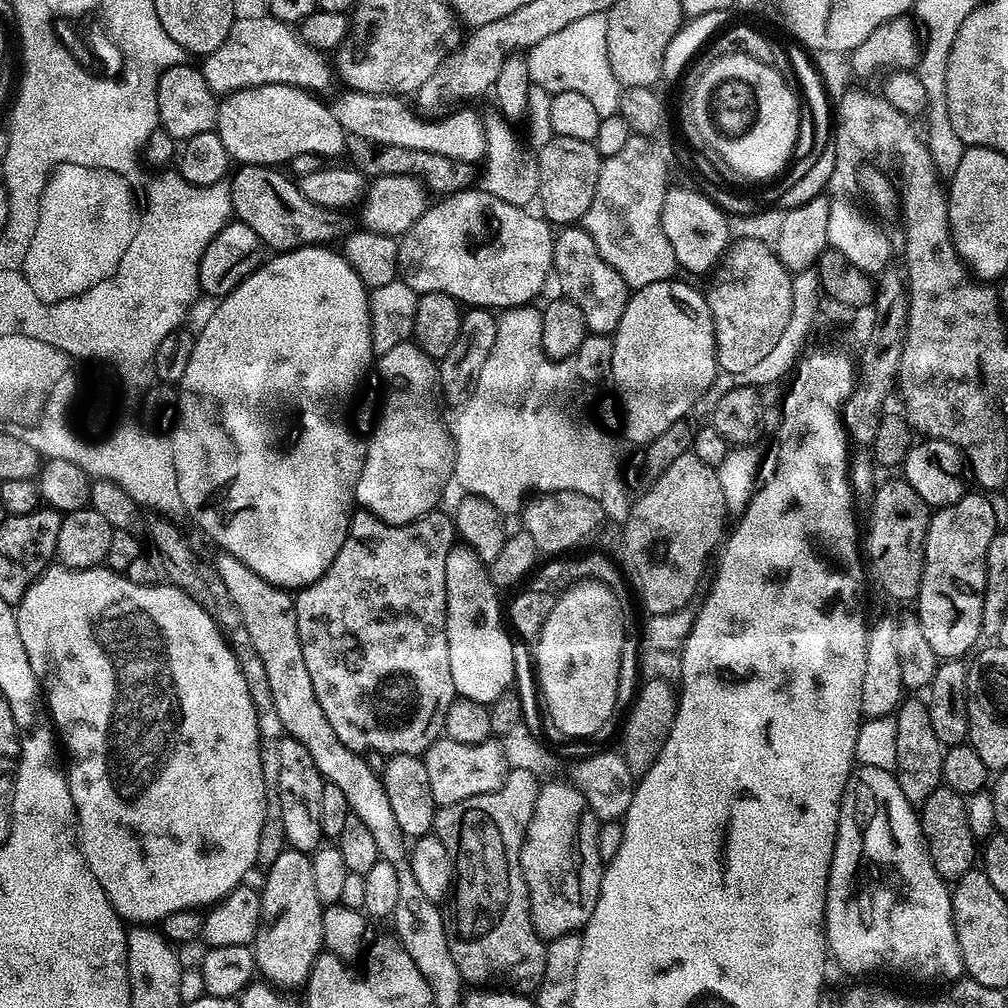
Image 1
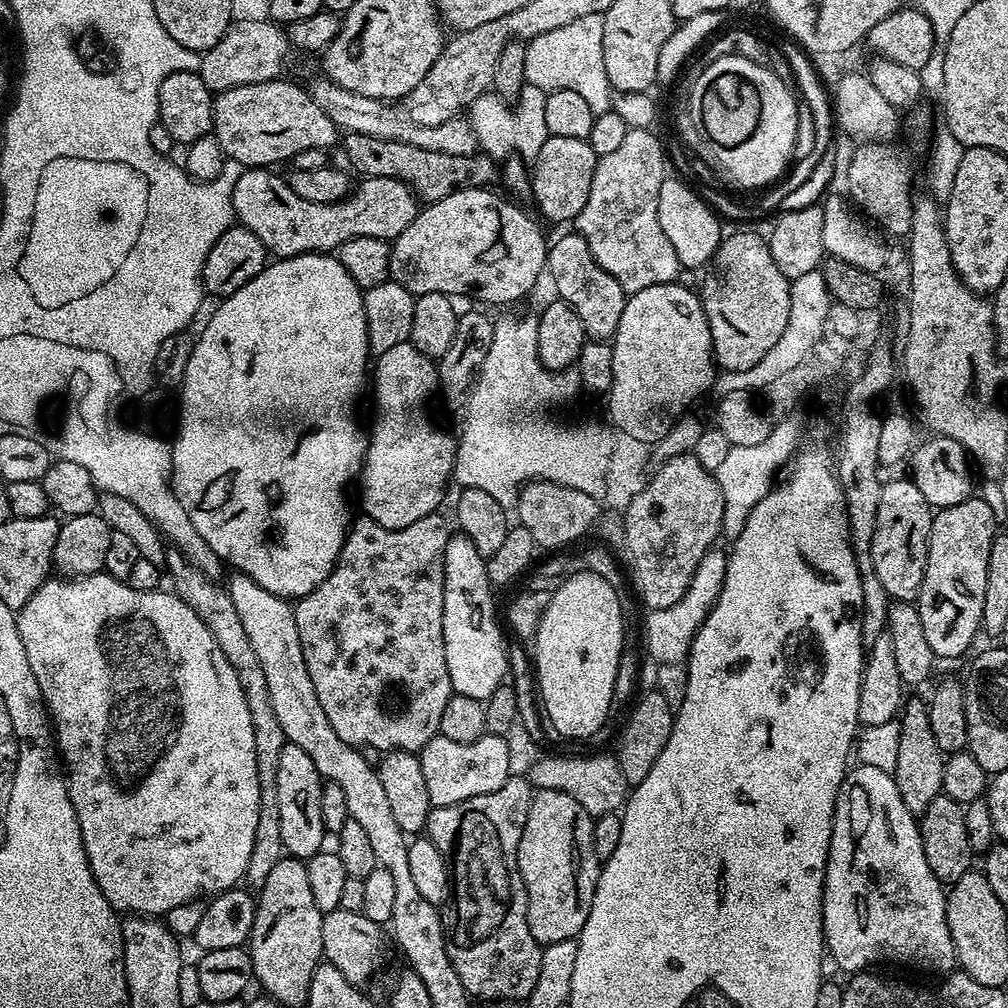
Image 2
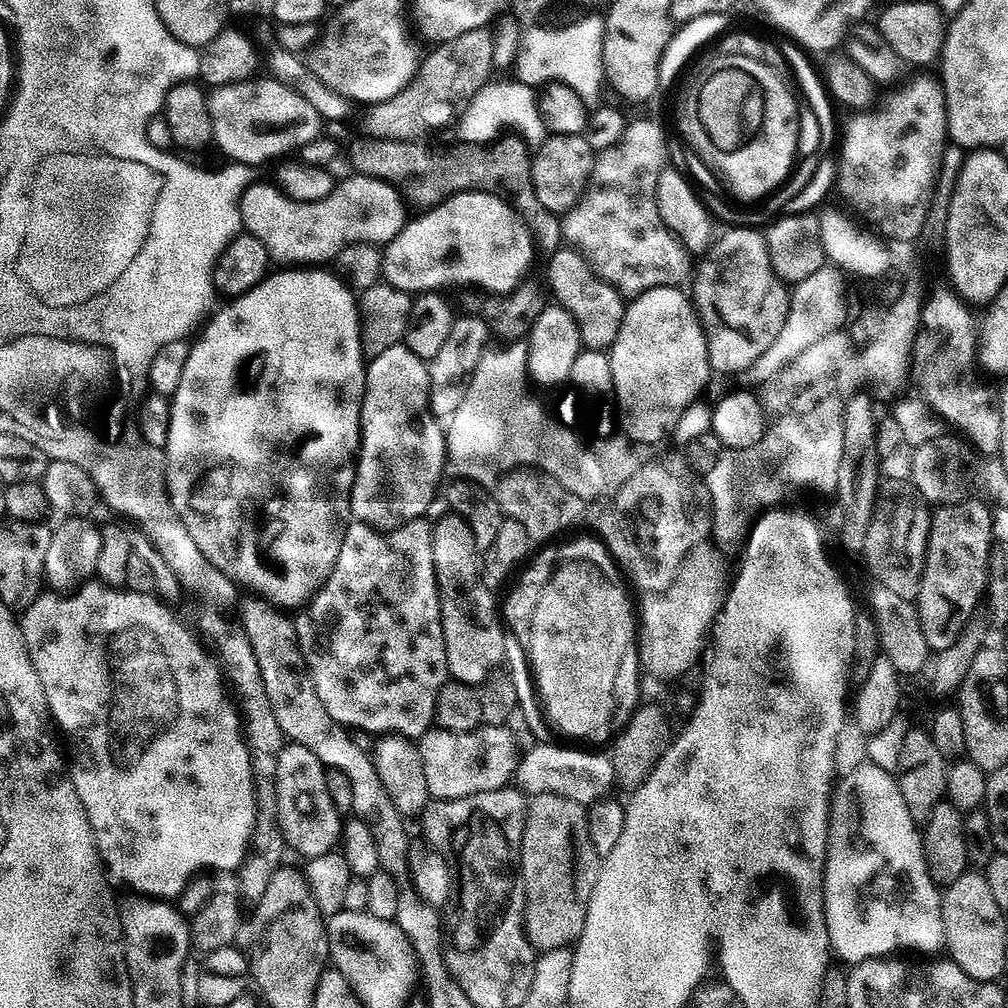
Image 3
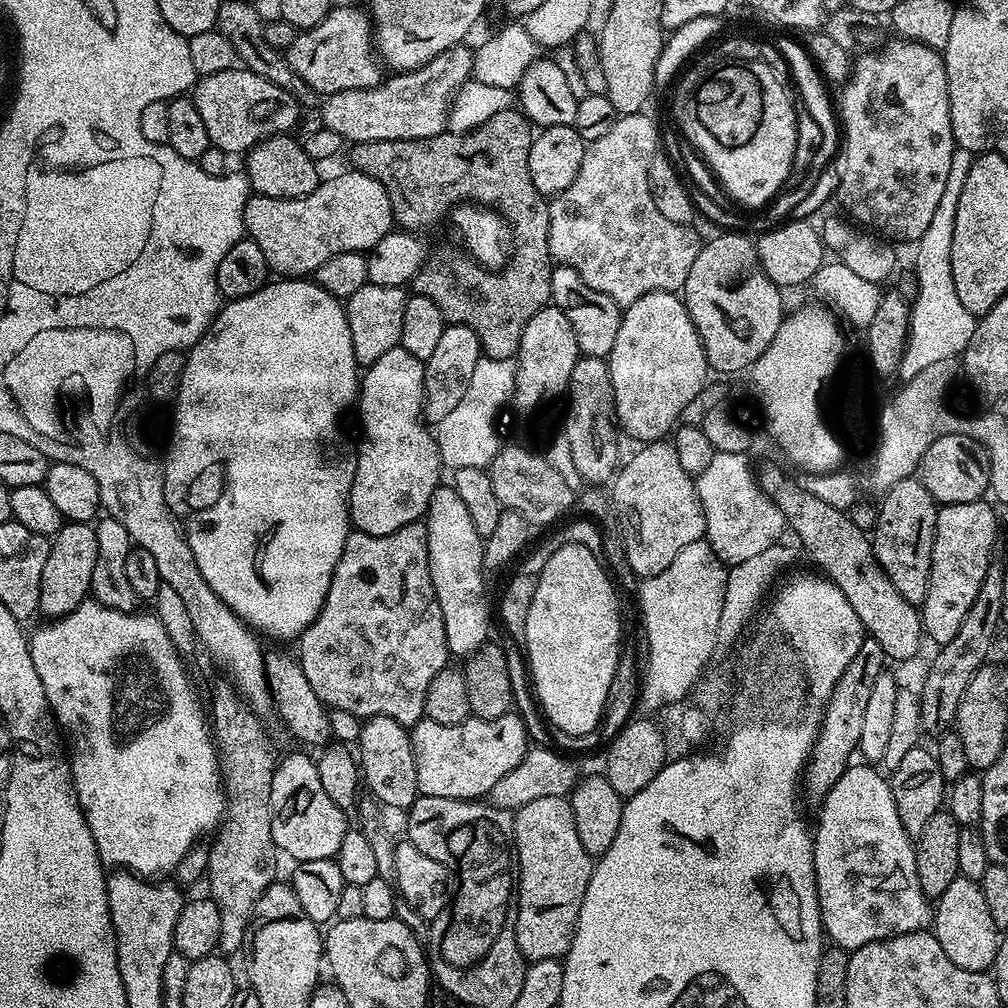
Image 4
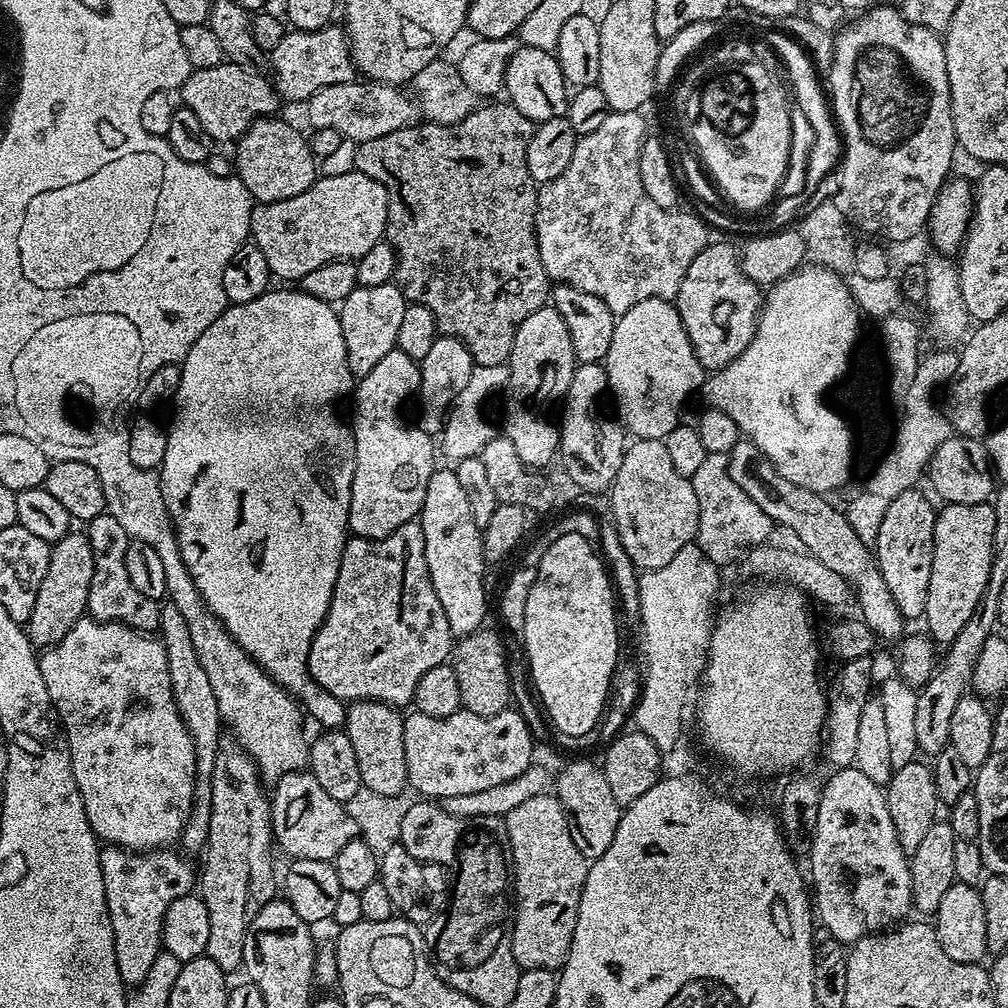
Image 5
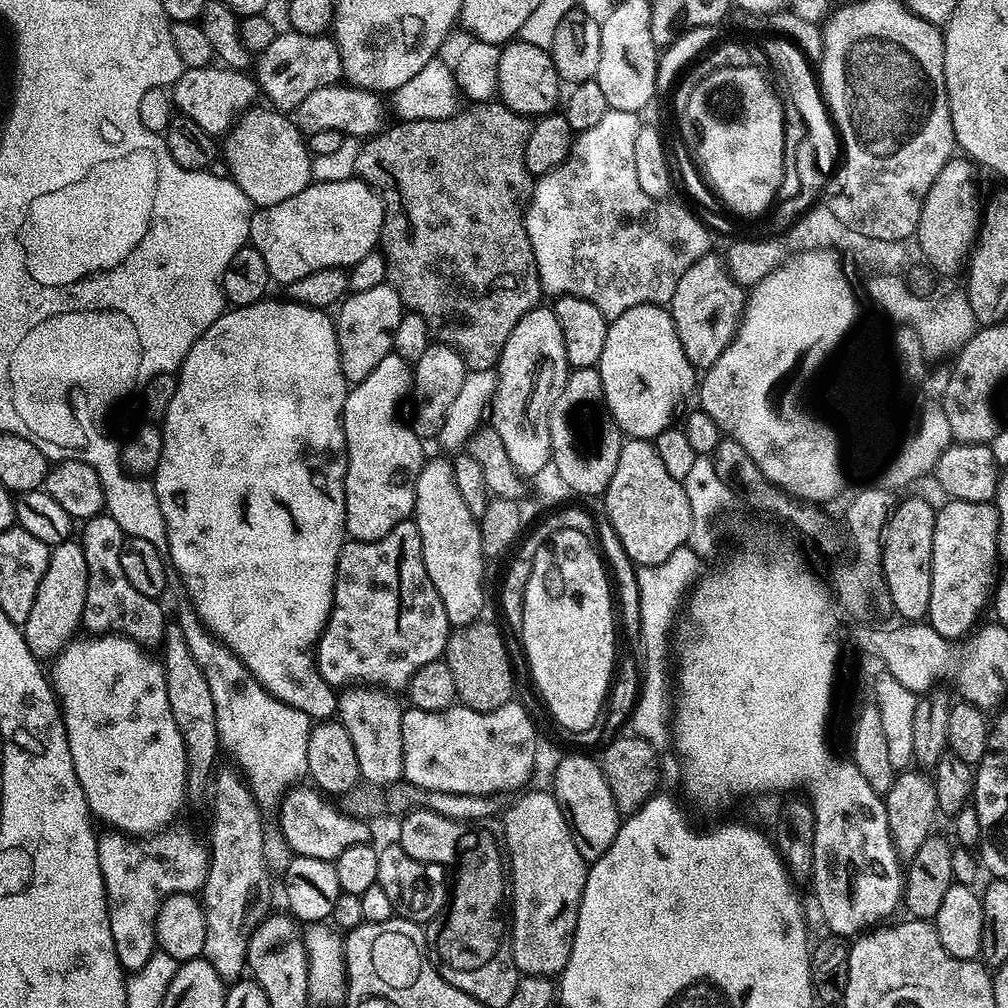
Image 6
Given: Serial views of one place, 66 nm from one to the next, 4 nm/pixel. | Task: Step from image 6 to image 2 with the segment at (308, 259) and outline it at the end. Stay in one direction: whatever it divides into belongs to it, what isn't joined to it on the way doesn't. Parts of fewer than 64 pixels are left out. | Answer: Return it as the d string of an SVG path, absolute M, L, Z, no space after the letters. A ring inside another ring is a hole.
M252 166L241 171L240 177L236 179L236 185L232 191L232 210L235 219L243 227L249 228L262 242L265 253L276 258L286 256L301 256L307 252L331 253L339 249L350 238L382 238L393 241L410 222L414 222L418 211L418 197L407 184L394 178L382 178L381 176L370 176L361 179L360 185L353 187L348 195L342 200L335 200L333 204L322 202L306 202L306 198L298 198L294 190L288 185L287 179L282 175L271 176L269 169L264 166Z

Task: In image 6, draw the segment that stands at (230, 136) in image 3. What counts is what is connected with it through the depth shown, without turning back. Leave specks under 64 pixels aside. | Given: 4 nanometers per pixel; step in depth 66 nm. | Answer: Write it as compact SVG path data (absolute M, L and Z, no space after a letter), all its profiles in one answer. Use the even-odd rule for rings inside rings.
M209 66L185 68L175 84L171 85L170 91L179 115L190 118L190 122L198 122L198 126L202 126L202 130L206 130L206 134L213 138L220 138L236 123L241 112L255 101L252 99L258 96L258 85L247 71L227 66Z

